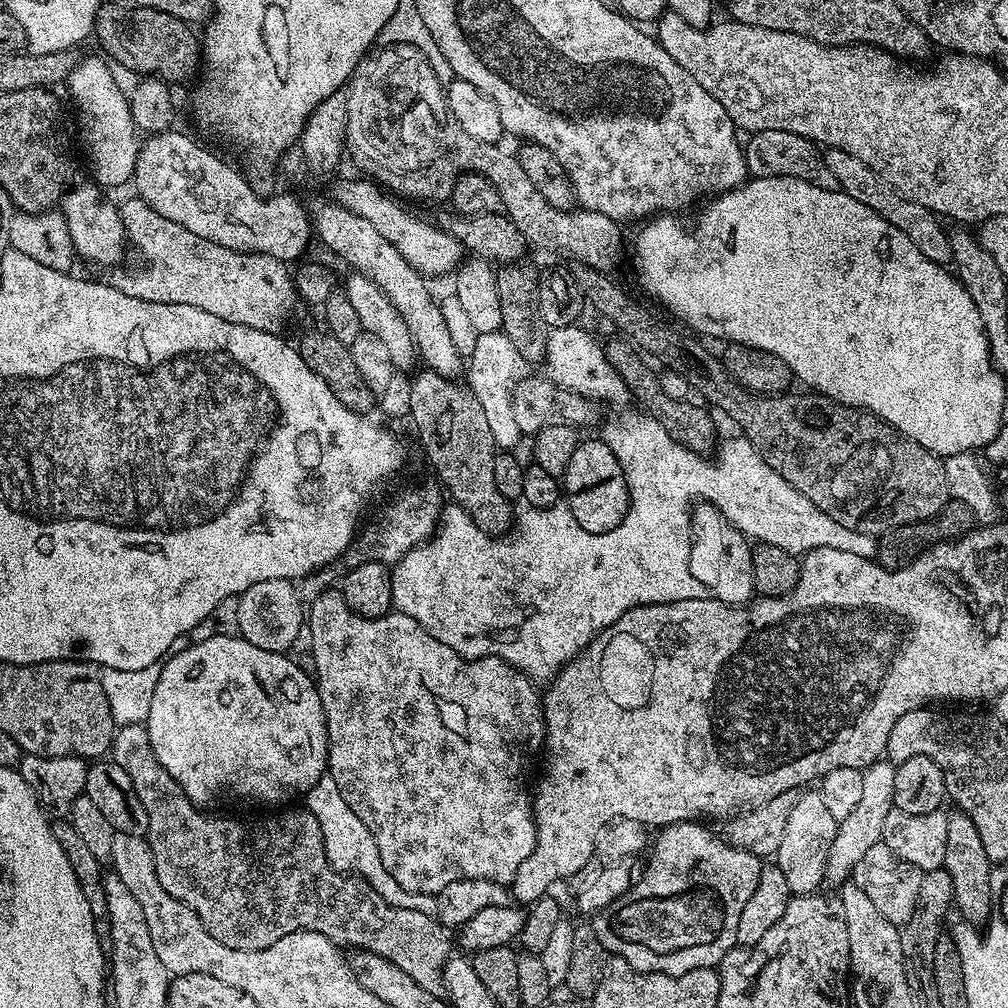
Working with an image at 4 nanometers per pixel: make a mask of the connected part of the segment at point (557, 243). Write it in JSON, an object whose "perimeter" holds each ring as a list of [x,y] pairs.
{"perimeter":[[[385,44],[383,46],[373,47],[372,51],[360,61],[360,64],[354,70],[351,80],[346,85],[348,93],[348,113],[346,114],[346,126],[344,127],[344,139],[346,141],[347,151],[350,156],[356,159],[356,164],[361,168],[365,177],[371,178],[385,189],[391,190],[393,193],[399,194],[401,197],[409,196],[412,200],[444,200],[447,201],[451,197],[456,180],[459,176],[463,176],[466,172],[477,172],[487,178],[492,185],[498,190],[498,194],[504,203],[504,212],[514,222],[514,226],[518,226],[521,234],[528,239],[529,245],[533,249],[545,248],[548,252],[561,252],[562,255],[568,256],[572,260],[580,260],[584,264],[589,264],[591,268],[599,268],[601,270],[609,270],[616,264],[616,259],[620,256],[620,228],[621,225],[610,219],[606,214],[601,212],[589,212],[587,210],[569,210],[563,212],[554,206],[550,206],[550,202],[546,202],[546,198],[542,198],[542,194],[538,194],[538,189],[530,183],[530,178],[526,178],[526,170],[522,170],[522,166],[516,161],[515,155],[510,151],[503,152],[500,144],[491,144],[490,142],[478,142],[478,138],[470,138],[470,134],[466,134],[466,130],[462,130],[462,126],[458,126],[458,122],[450,114],[448,109],[448,97],[446,95],[445,85],[441,84],[438,77],[434,74],[432,63],[414,46],[409,44]]]}

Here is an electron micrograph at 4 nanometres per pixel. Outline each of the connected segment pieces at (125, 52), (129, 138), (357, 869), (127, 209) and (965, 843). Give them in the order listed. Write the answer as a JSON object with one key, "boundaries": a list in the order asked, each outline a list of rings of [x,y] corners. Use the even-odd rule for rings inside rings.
{"boundaries":[[[[126,2],[120,4],[101,3],[96,12],[96,26],[94,40],[97,40],[122,67],[128,72],[140,72],[136,74],[158,74],[160,79],[169,85],[177,86],[183,80],[188,80],[192,75],[197,75],[202,64],[202,44],[197,33],[190,30],[189,25],[183,20],[174,18],[170,14],[162,14],[162,10],[150,10],[149,8],[131,8]],[[184,60],[184,68],[172,68]]],[[[98,58],[81,59],[66,84],[70,86],[74,102],[81,112],[76,132],[79,143],[80,140],[82,142],[86,166],[91,174],[89,177],[108,190],[129,183],[136,168],[140,138],[127,93],[120,88],[107,64]]],[[[325,774],[318,778],[318,782],[314,782],[314,786],[310,786],[303,797],[302,804],[310,814],[314,814],[314,818],[318,818],[318,826],[322,826],[324,853],[334,870],[361,876],[366,882],[370,882],[370,886],[374,886],[374,890],[378,890],[378,894],[382,894],[382,898],[386,898],[386,902],[390,902],[390,906],[418,910],[427,916],[435,916],[435,896],[402,890],[402,886],[394,882],[390,870],[386,870],[382,857],[378,855],[378,842],[374,842],[374,834],[370,834],[366,822],[362,822],[362,818],[358,818],[358,814],[350,810],[346,798],[342,798],[342,790],[338,790],[338,782],[334,782],[332,776]]],[[[131,198],[119,205],[120,217],[128,231],[128,243],[140,255],[144,265],[141,268],[124,268],[116,266],[111,269],[110,283],[113,288],[122,290],[122,294],[130,294],[130,298],[142,298],[146,302],[166,302],[182,306],[198,306],[198,310],[206,310],[206,314],[214,314],[214,318],[222,318],[226,322],[234,322],[242,326],[250,326],[254,330],[279,333],[292,303],[297,303],[296,285],[289,265],[273,256],[257,252],[239,252],[226,246],[218,246],[218,242],[210,242],[206,238],[198,238],[198,234],[190,234],[186,226],[178,222],[170,222],[170,218],[162,218],[158,210],[154,210],[139,198]]],[[[959,810],[949,811],[947,817],[944,869],[950,874],[950,882],[954,886],[952,895],[954,908],[964,915],[963,919],[967,923],[980,926],[989,919],[987,916],[991,912],[993,915],[994,912],[994,888],[992,892],[994,865],[989,860],[986,850],[982,850],[982,838],[974,822],[970,822],[970,818],[966,818],[966,814]]]]}

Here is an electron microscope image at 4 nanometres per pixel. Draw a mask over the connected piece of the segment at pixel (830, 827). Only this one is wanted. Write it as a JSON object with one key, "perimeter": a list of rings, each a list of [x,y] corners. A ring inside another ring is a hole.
{"perimeter":[[[804,790],[799,793],[794,810],[786,821],[786,834],[782,834],[782,846],[778,846],[774,862],[782,870],[790,890],[794,894],[815,892],[825,883],[828,851],[835,836],[838,822],[826,810],[826,802],[819,791]]]}

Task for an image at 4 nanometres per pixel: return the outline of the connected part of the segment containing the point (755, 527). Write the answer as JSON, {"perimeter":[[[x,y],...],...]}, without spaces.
{"perimeter":[[[637,410],[637,412],[624,412],[613,424],[606,425],[602,439],[605,444],[610,446],[610,450],[614,450],[614,458],[618,458],[628,483],[628,513],[624,515],[621,524],[614,526],[608,532],[587,532],[582,530],[582,526],[578,526],[578,522],[572,511],[568,509],[567,503],[561,502],[549,508],[524,510],[521,516],[519,513],[514,527],[507,534],[489,534],[483,528],[479,528],[476,531],[476,610],[474,610],[474,620],[468,620],[468,612],[456,612],[452,616],[442,616],[438,620],[430,620],[430,624],[428,624],[430,628],[426,629],[426,634],[434,634],[434,638],[438,638],[438,642],[446,642],[446,646],[450,646],[450,650],[454,650],[466,660],[480,660],[483,656],[500,656],[506,662],[513,664],[519,672],[527,674],[533,684],[537,686],[551,685],[560,670],[574,659],[581,650],[586,648],[599,632],[606,630],[614,622],[618,622],[618,618],[622,618],[622,614],[626,614],[626,610],[636,608],[639,604],[669,604],[670,602],[686,602],[694,598],[709,599],[708,588],[702,586],[702,582],[698,582],[698,578],[694,578],[694,574],[690,574],[692,509],[697,502],[714,505],[743,536],[748,537],[749,541],[752,542],[773,544],[787,552],[803,554],[815,548],[829,547],[833,543],[832,531],[836,531],[834,546],[838,550],[850,550],[850,554],[858,554],[867,560],[873,559],[877,555],[877,537],[870,535],[869,532],[846,530],[846,526],[836,525],[834,518],[830,518],[830,514],[818,510],[818,506],[814,506],[814,502],[810,502],[810,498],[806,498],[806,494],[798,494],[798,490],[794,490],[794,486],[790,486],[790,482],[786,482],[786,478],[782,478],[782,474],[778,474],[769,466],[762,458],[762,454],[758,454],[756,447],[743,434],[736,434],[733,440],[726,441],[724,445],[721,443],[714,452],[716,460],[710,460],[712,458],[707,455],[694,453],[686,446],[680,445],[674,438],[670,438],[669,434],[666,434],[666,430],[658,424],[654,417]]]}

